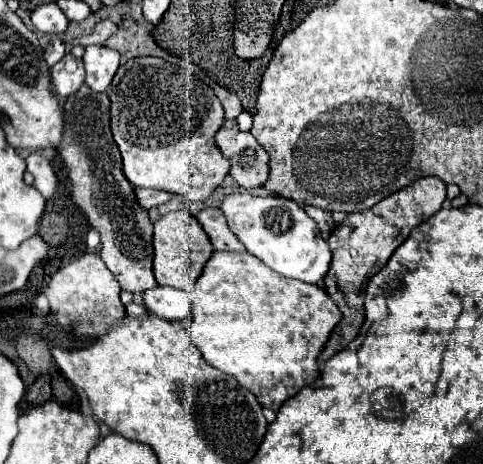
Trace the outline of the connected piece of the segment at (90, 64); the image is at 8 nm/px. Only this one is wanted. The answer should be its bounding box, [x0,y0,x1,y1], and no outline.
[83,46,119,92]

